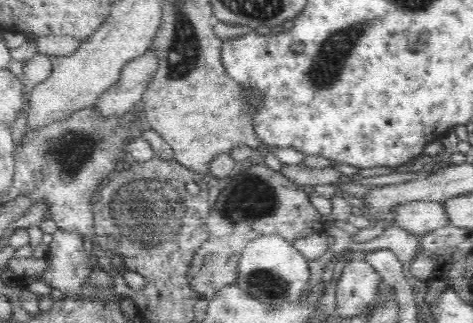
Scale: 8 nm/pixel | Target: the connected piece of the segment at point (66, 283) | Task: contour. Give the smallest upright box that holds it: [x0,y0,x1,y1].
[38,230,93,294]

